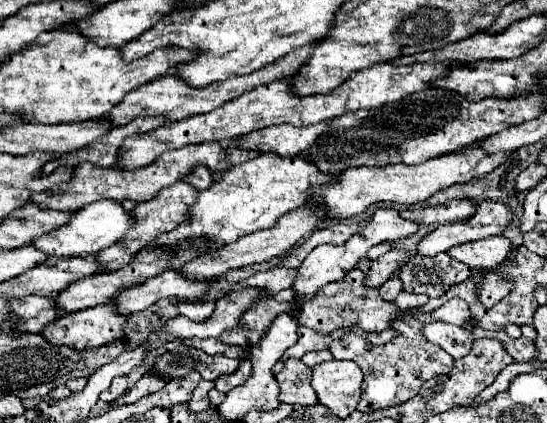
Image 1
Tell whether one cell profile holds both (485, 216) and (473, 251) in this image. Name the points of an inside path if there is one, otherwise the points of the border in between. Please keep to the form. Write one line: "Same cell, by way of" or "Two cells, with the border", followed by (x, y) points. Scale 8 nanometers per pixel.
Two cells, with the border (447, 252), (450, 248), (453, 248), (454, 246), (467, 244), (468, 242), (483, 240), (484, 238), (490, 238), (490, 236), (503, 235)

